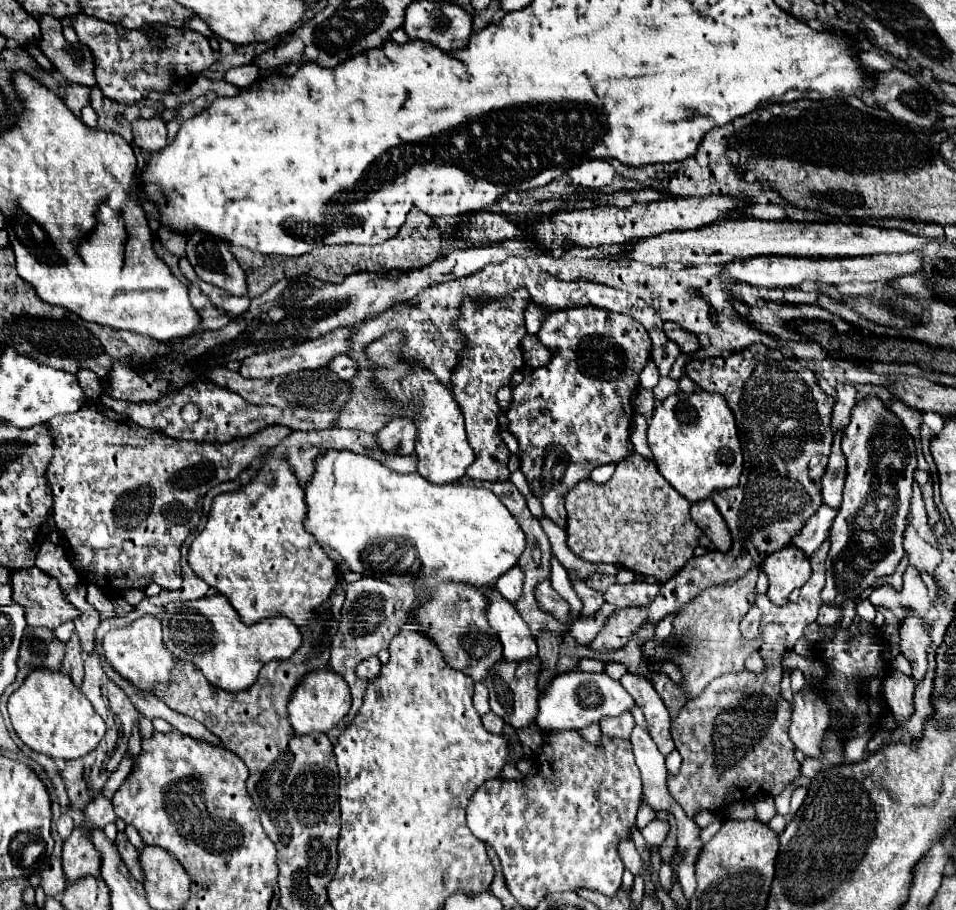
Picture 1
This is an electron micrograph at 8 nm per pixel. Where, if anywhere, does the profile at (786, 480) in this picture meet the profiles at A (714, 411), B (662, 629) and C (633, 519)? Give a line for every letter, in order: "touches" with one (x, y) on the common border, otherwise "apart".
A: touches (737, 435)
B: touches (666, 615)
C: touches (679, 570)

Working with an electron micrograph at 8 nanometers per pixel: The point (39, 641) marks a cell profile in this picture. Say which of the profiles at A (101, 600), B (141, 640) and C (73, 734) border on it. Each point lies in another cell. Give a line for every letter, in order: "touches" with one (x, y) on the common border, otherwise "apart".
A: apart
B: apart
C: touches (48, 668)

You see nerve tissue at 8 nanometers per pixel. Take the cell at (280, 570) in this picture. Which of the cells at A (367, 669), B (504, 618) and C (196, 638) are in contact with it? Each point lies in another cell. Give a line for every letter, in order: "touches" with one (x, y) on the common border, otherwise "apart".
A: apart
B: touches (308, 531)
C: touches (259, 620)

